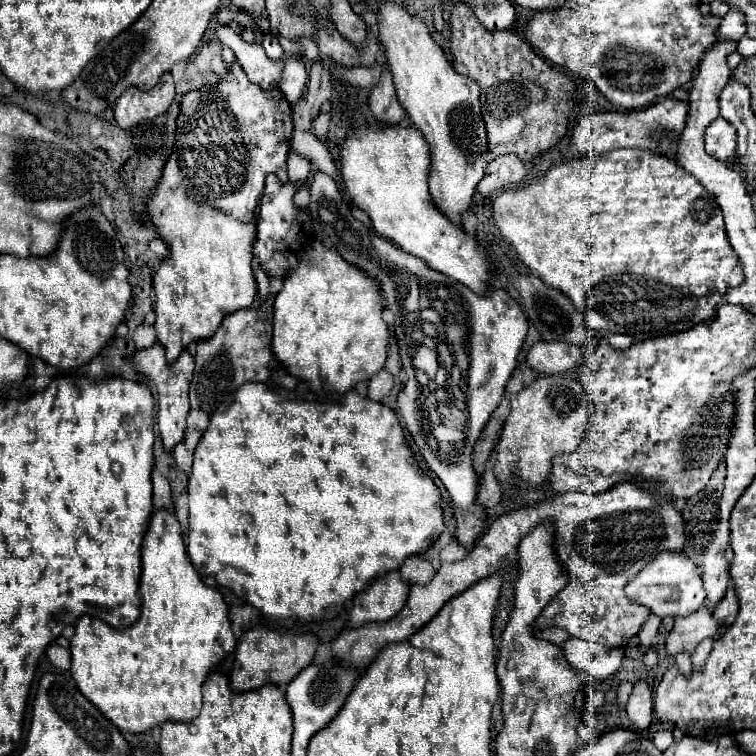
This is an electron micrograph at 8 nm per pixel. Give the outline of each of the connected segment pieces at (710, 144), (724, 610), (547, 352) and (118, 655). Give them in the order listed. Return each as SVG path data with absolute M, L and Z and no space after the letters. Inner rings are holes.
M717 117L705 129L705 151L723 163L731 163L735 159L737 133L731 123Z
M729 583L729 589L727 589L727 593L725 593L725 597L721 599L721 603L715 607L715 619L721 623L721 625L725 625L727 623L727 617L733 617L735 613L739 611L739 599L737 599L737 595L735 595L735 587L733 587L733 583Z
M537 341L529 353L527 363L531 369L543 375L555 375L569 371L585 361L585 349L557 341Z
M153 511L143 547L141 575L141 617L129 627L115 631L95 617L81 617L71 639L71 675L79 691L115 725L121 733L147 733L165 721L193 721L201 711L201 687L209 673L235 651L235 635L227 617L223 595L207 587L191 565L181 539L179 521L169 511Z

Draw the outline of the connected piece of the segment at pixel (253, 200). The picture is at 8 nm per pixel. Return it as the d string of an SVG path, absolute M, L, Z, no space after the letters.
M237 61L231 65L229 75L215 85L215 89L217 91L201 89L201 91L189 91L187 95L183 95L181 115L179 115L179 121L177 121L177 125L179 125L177 127L177 143L175 143L173 155L169 157L169 163L165 165L161 183L157 185L157 191L153 191L153 199L149 199L151 221L157 227L161 239L171 247L171 255L161 263L159 271L153 277L153 289L155 289L155 295L157 295L157 301L155 301L155 313L157 313L155 331L157 331L157 341L165 347L167 363L175 363L177 357L181 355L181 351L185 351L189 347L189 343L209 339L229 313L235 313L239 309L249 309L255 303L257 283L255 283L253 269L251 269L251 263L253 263L253 239L255 239L255 207L259 203L259 197L261 197L263 185L265 185L265 177L269 173L275 173L279 177L279 181L283 181L283 183L289 181L289 177L287 177L287 153L289 153L293 123L291 123L291 105L287 103L287 99L275 89L263 93L261 87L257 87L255 83L251 83L247 79L245 71L239 67Z

